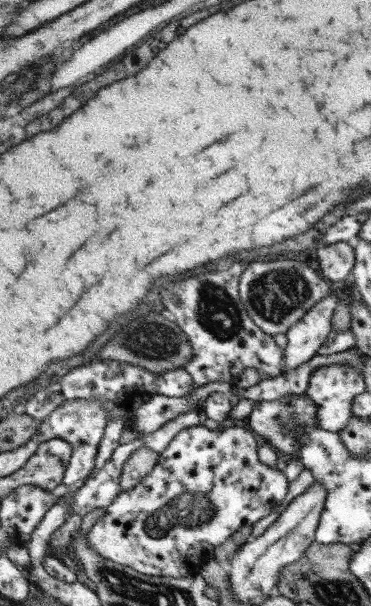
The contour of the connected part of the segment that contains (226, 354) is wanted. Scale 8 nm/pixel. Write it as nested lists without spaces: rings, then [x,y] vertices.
[[[238,260],[223,271],[210,271],[174,281],[170,287],[160,287],[164,307],[175,315],[177,324],[188,335],[194,358],[184,368],[193,380],[191,393],[216,381],[234,382],[243,376],[246,368],[256,368],[271,377],[283,374],[285,348],[278,347],[274,336],[256,325],[242,300],[239,283],[250,260]]]

